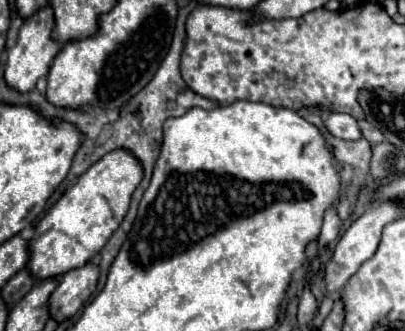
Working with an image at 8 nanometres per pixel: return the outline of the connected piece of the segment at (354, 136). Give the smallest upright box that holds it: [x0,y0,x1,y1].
[325,113,361,141]

